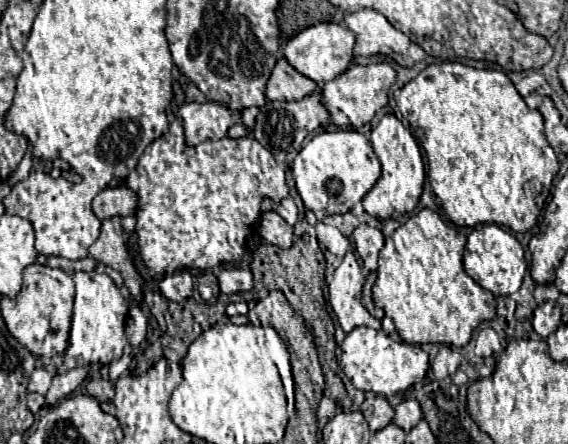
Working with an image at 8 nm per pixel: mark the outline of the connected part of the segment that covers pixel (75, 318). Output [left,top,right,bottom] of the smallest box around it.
[58,273,130,373]

